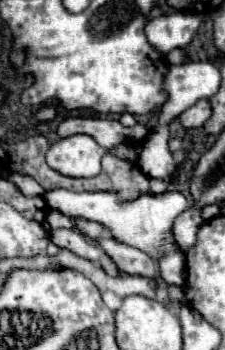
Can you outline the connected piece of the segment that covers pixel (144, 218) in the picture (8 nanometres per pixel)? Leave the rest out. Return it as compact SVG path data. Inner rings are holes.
M54 189L44 193L44 201L50 209L58 209L64 215L78 219L84 217L88 221L96 221L104 225L112 237L120 243L132 245L142 249L144 253L152 255L152 259L158 261L160 275L166 283L184 283L184 253L176 247L172 239L172 223L174 219L192 207L192 203L178 191L166 191L166 193L144 193L136 199L122 199L118 193L110 191L66 191L66 189Z

